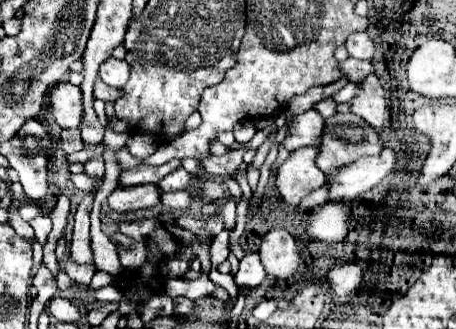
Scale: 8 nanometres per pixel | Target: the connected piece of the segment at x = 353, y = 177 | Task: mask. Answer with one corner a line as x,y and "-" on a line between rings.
385,147
377,157
363,157
351,165
345,165
337,175
327,175
327,183
331,183
329,201
347,201
371,191
395,169
395,165
397,153
389,147

